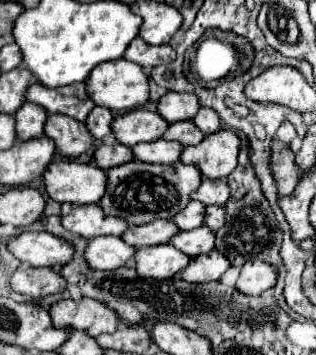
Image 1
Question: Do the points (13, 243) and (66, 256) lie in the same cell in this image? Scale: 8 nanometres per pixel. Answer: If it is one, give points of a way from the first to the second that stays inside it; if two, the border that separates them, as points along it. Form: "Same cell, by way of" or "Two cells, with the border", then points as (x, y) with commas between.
Same cell, by way of (39, 249)

